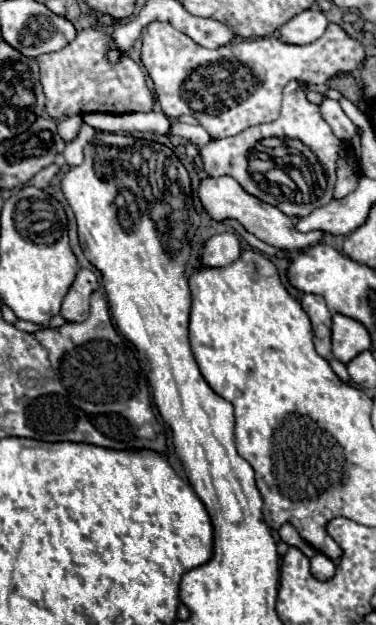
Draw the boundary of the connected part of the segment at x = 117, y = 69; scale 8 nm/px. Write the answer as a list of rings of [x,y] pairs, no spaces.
[[[80,30],[78,36],[64,46],[60,52],[50,52],[38,56],[40,82],[46,94],[46,112],[50,118],[62,120],[74,114],[88,112],[150,112],[154,106],[152,92],[146,86],[146,76],[142,68],[122,54],[118,64],[106,60],[106,50],[112,48],[112,40],[104,30]]]

